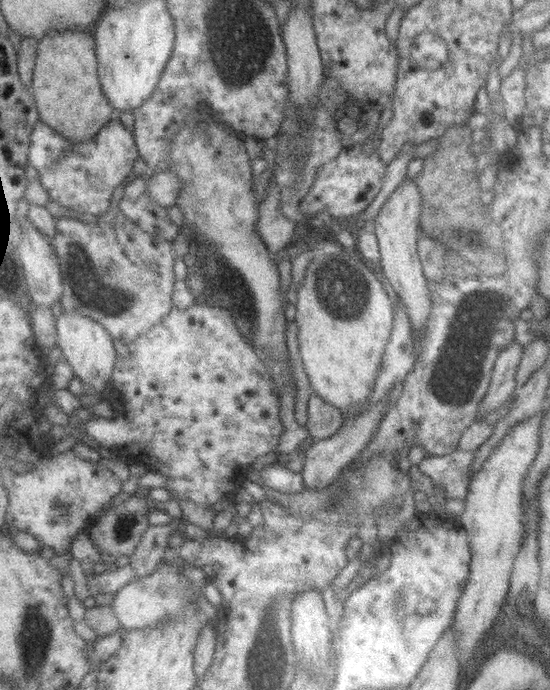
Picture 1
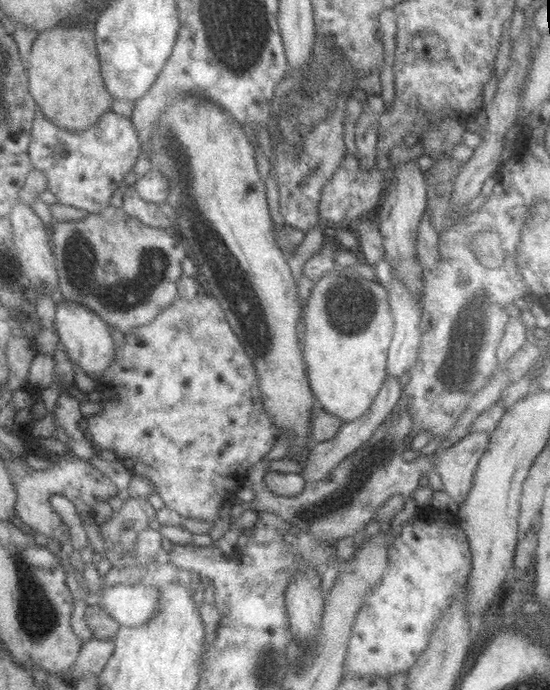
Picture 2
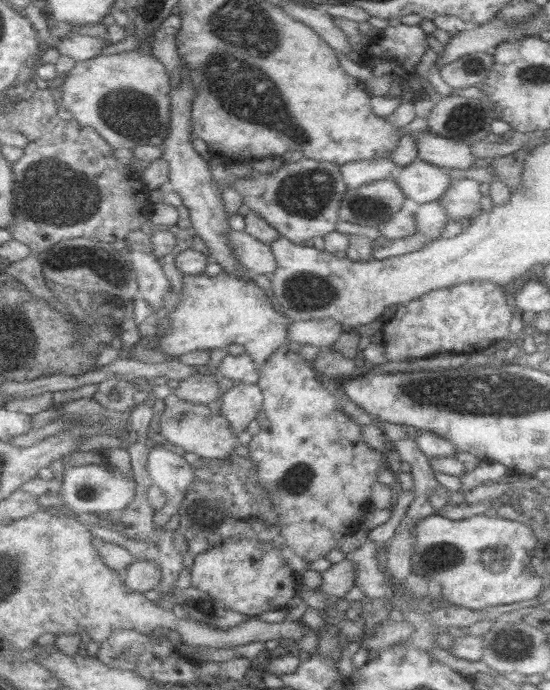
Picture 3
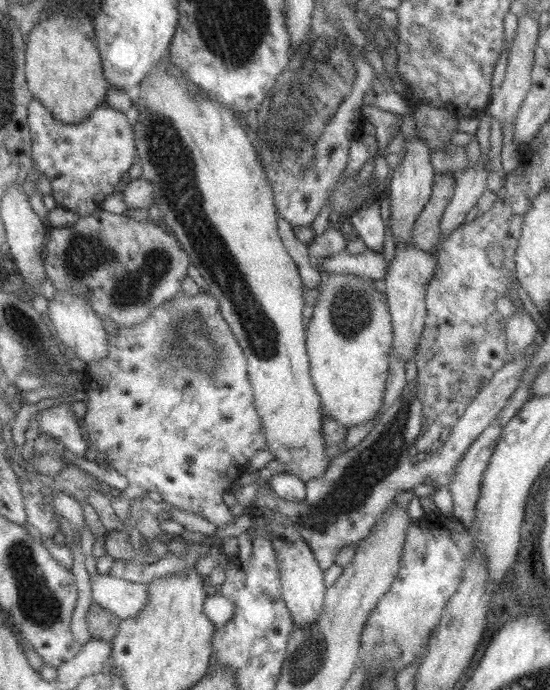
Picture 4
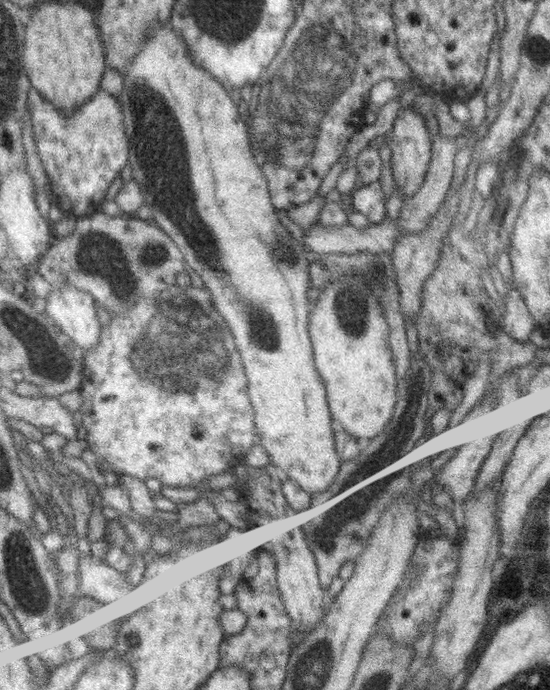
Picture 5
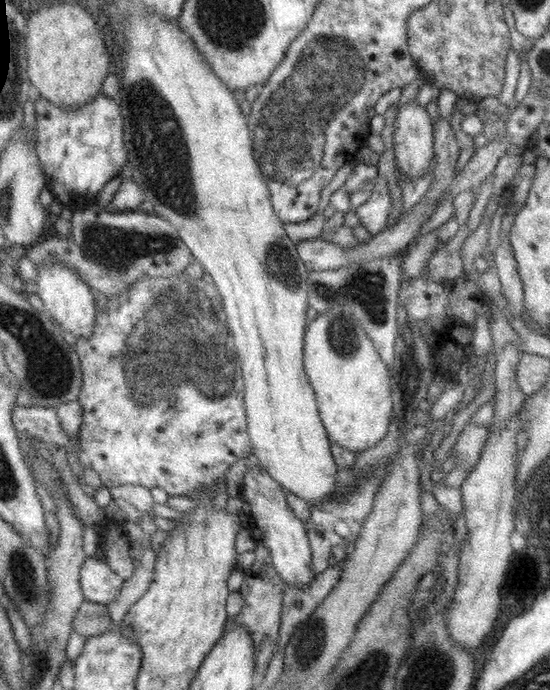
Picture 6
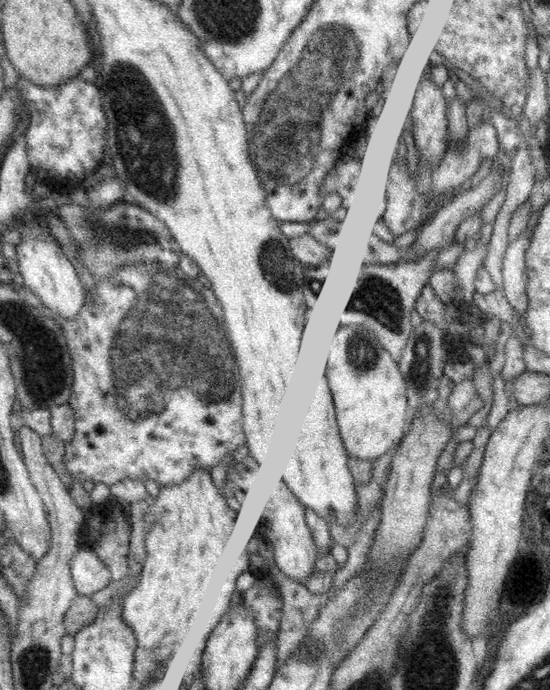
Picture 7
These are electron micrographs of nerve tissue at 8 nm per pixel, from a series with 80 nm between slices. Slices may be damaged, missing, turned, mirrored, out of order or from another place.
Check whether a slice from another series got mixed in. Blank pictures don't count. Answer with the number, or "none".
3

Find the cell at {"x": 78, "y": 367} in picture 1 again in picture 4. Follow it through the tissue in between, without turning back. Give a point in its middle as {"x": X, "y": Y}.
{"x": 81, "y": 330}

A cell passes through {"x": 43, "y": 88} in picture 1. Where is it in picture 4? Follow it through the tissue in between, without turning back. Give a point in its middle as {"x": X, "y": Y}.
{"x": 62, "y": 67}

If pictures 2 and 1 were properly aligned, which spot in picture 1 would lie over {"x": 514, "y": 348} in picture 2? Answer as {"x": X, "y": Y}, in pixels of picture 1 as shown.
{"x": 513, "y": 358}

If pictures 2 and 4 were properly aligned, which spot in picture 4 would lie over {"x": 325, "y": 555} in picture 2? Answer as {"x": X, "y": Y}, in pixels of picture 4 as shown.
{"x": 327, "y": 557}

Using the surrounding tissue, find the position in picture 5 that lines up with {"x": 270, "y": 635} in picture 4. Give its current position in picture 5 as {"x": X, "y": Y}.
{"x": 274, "y": 650}

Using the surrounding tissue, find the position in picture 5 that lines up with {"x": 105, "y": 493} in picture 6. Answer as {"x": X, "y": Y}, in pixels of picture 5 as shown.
{"x": 103, "y": 482}

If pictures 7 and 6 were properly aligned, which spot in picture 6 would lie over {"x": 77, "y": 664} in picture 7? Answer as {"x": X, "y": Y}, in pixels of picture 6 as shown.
{"x": 82, "y": 669}

